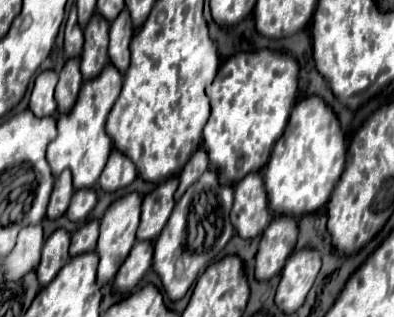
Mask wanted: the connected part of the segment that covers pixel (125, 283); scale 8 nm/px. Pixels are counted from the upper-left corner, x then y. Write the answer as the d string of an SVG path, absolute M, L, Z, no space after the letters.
M137 241L133 245L129 257L125 259L125 263L121 265L121 269L115 275L113 291L121 293L121 295L131 293L139 285L139 281L143 279L147 269L151 267L151 259L153 259L153 243Z

